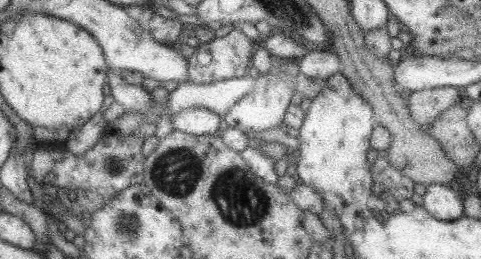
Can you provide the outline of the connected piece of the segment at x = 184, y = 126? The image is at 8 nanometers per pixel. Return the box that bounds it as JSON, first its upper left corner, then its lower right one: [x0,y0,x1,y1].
[172,108,223,136]

